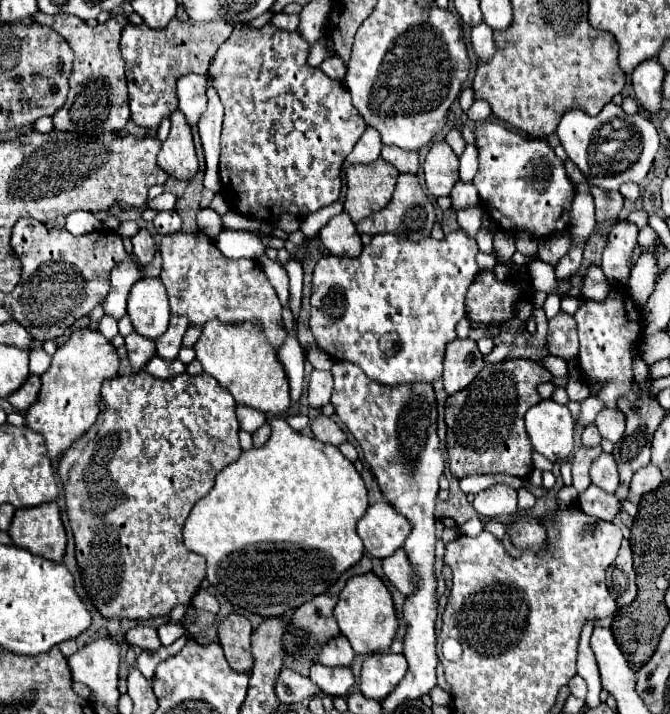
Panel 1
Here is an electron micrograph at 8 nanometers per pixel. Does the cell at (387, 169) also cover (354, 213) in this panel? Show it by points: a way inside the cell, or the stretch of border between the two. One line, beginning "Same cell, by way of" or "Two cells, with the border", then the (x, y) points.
Same cell, by way of (359, 205)

